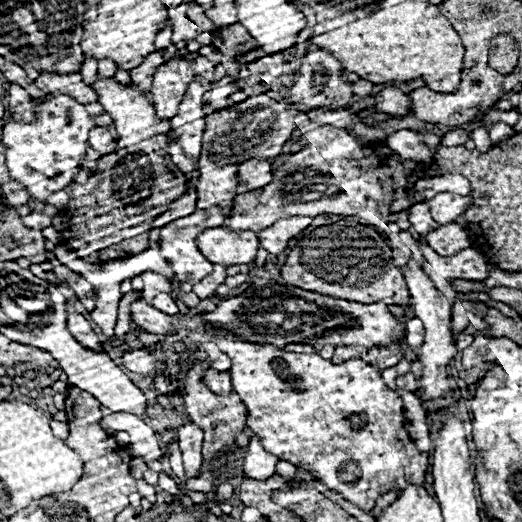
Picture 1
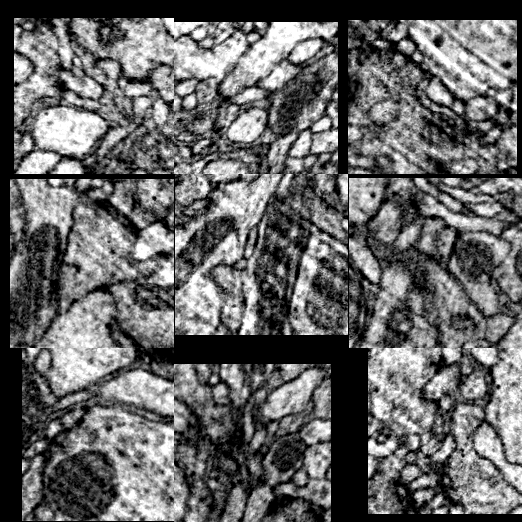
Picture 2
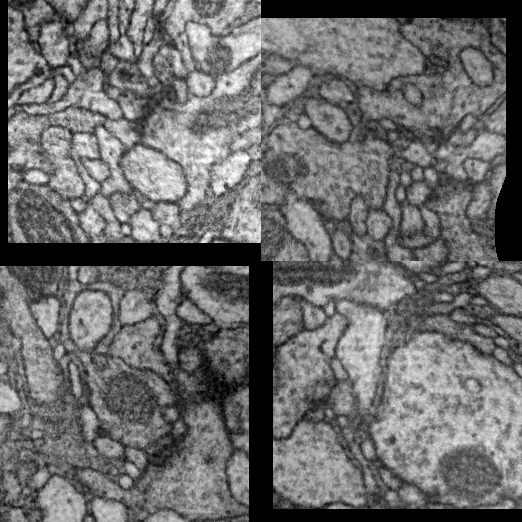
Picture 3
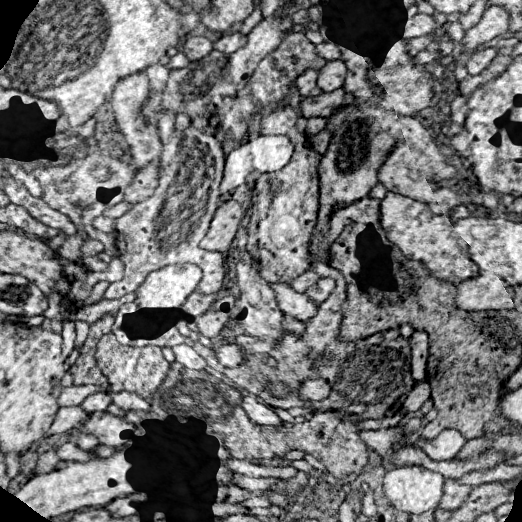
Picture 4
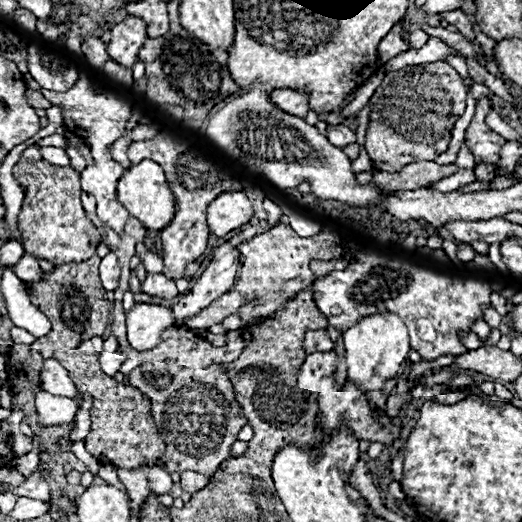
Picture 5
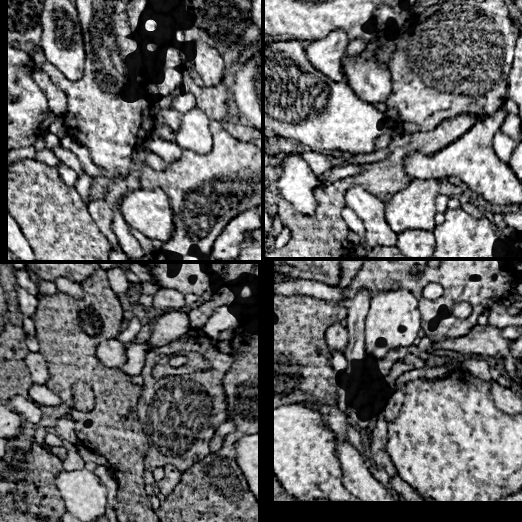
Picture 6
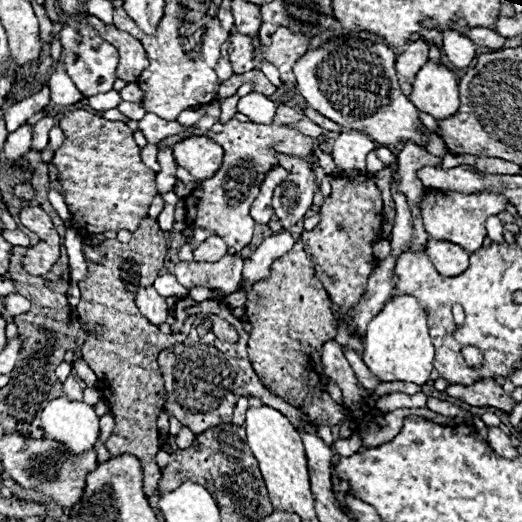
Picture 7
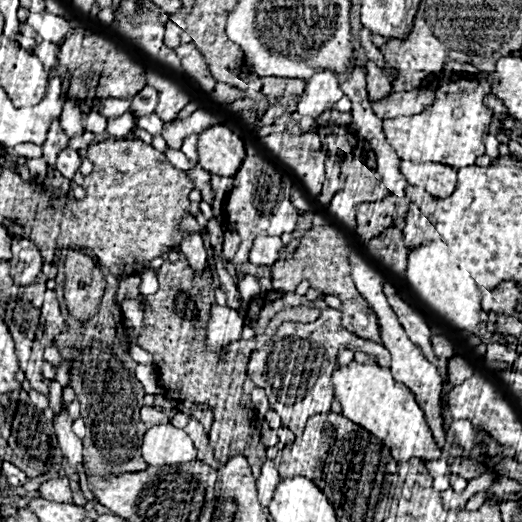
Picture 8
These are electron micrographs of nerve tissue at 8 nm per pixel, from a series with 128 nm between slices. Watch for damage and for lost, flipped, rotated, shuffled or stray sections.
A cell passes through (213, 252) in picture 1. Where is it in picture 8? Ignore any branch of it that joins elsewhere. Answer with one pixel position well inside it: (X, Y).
(221, 153)

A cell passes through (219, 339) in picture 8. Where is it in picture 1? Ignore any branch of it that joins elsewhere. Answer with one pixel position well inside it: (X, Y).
(141, 361)

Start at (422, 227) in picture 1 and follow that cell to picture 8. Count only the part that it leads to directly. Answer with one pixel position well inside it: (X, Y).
(451, 132)

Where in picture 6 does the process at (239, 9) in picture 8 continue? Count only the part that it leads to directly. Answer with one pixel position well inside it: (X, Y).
(279, 87)

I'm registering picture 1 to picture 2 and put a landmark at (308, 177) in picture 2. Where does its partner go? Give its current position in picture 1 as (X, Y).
(230, 295)

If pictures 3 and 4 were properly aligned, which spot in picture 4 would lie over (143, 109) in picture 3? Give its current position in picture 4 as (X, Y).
(125, 258)

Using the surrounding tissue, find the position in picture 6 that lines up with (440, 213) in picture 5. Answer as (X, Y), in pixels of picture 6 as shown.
(481, 171)

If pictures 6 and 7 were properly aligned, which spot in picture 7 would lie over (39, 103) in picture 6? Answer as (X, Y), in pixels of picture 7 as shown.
(112, 60)

